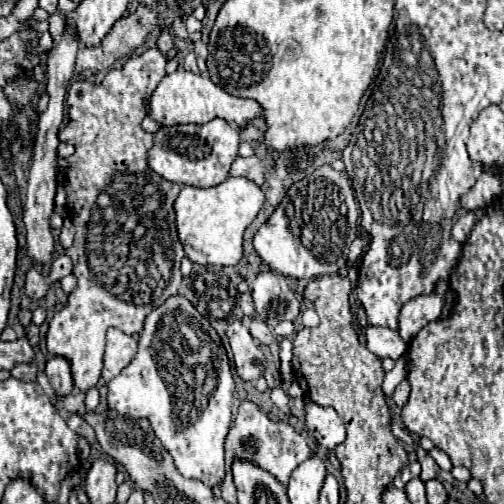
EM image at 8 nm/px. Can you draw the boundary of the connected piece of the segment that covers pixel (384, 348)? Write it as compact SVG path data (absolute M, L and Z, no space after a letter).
M368 327L366 339L368 339L368 349L380 359L390 357L398 361L406 351L404 339L396 331L386 329L386 327Z

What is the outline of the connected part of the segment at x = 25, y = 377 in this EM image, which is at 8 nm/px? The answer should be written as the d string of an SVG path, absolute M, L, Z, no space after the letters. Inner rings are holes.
M20 363L12 371L12 377L20 381L36 381L36 365L34 363Z

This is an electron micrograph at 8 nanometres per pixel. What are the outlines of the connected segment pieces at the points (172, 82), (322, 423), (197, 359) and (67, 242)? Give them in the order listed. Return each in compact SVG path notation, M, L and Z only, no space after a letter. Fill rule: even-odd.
M178 67L176 73L166 75L156 91L150 97L150 117L156 119L160 125L182 125L182 123L194 123L204 125L216 117L244 129L248 127L256 117L262 117L262 107L254 99L240 99L230 93L226 93L222 87L214 85L208 77L184 71Z
M306 399L306 425L316 441L326 449L334 449L346 439L346 427L338 413L332 407L316 405L310 399Z
M172 295L144 321L138 353L132 363L108 383L108 407L134 419L148 419L152 431L172 455L184 477L200 479L212 487L224 479L224 437L230 427L234 377L226 349L210 321L184 297Z
M64 217L64 227L60 231L60 243L62 243L62 247L70 247L72 239L74 239L74 225L72 225L72 221L68 217Z

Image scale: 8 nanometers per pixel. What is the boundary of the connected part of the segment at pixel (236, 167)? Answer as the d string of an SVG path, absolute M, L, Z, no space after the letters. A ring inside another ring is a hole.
M252 155L252 157L238 157L234 163L232 163L232 169L230 169L230 175L232 177L248 177L252 179L254 183L262 185L266 181L266 173L268 173L268 167L266 163L258 157L258 155Z

